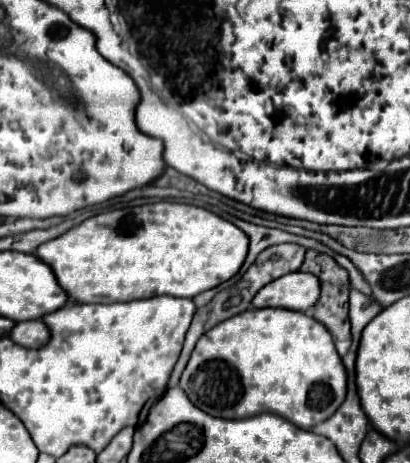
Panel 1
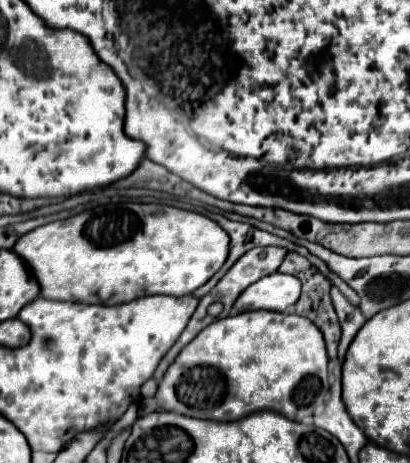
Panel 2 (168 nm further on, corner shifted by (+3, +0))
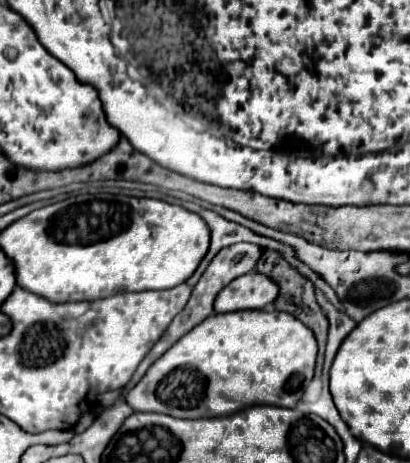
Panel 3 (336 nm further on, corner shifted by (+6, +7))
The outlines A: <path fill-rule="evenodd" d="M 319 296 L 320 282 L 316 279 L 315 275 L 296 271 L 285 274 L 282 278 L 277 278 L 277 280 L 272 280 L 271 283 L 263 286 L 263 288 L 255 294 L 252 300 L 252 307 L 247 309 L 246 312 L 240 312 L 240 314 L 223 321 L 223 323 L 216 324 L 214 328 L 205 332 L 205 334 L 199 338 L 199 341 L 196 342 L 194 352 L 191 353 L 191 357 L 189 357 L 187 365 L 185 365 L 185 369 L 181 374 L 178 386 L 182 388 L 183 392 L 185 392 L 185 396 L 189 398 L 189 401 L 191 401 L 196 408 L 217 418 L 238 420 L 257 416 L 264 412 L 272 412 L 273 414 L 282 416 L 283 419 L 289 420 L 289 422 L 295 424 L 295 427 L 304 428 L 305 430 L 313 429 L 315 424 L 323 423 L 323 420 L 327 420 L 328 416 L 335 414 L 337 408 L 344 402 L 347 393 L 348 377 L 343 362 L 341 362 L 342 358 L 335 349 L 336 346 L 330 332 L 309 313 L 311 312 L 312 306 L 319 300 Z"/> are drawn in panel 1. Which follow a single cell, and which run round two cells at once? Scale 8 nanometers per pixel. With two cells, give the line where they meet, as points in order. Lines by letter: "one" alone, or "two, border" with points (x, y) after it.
A: two, border (252, 307), (278, 306), (308, 313)

